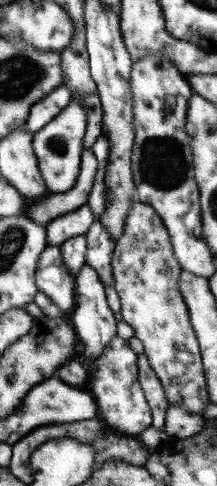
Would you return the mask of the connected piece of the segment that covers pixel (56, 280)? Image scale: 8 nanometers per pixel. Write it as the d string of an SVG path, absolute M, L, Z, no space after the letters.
M47 246L37 259L34 274L36 289L42 291L57 305L64 317L70 313L75 304L73 289L74 277L61 265L58 246Z

